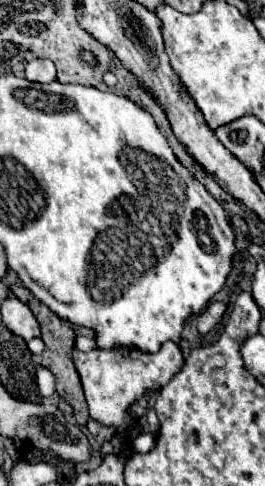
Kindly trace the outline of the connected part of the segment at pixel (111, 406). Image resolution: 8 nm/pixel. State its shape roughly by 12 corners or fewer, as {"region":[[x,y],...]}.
{"region":[[180,348],[74,350],[90,418],[138,434],[128,416],[180,368]]}

